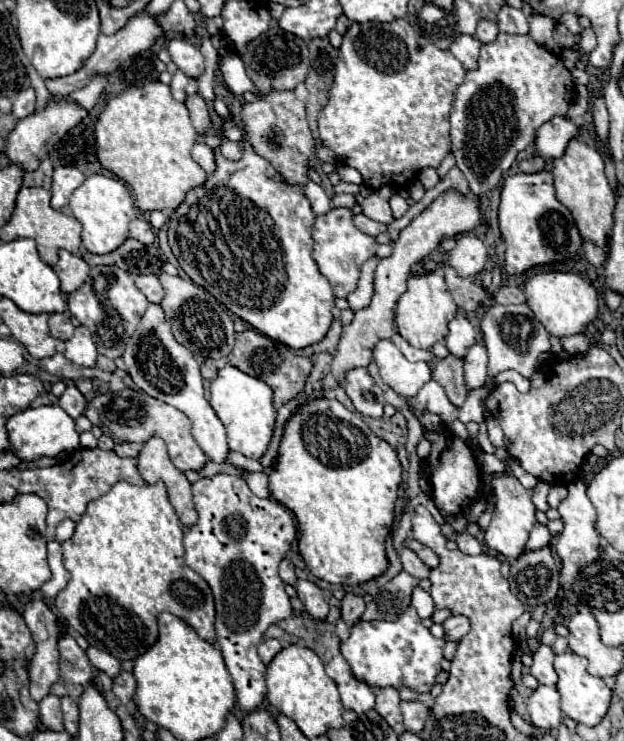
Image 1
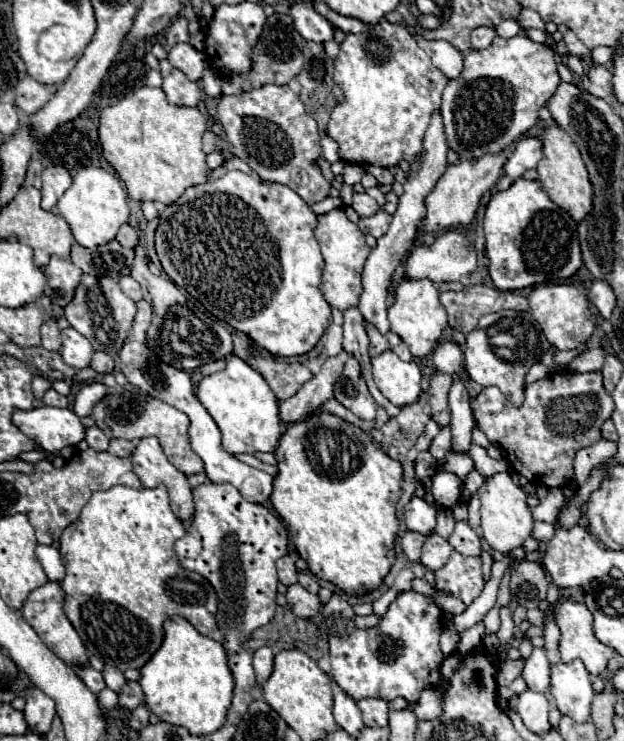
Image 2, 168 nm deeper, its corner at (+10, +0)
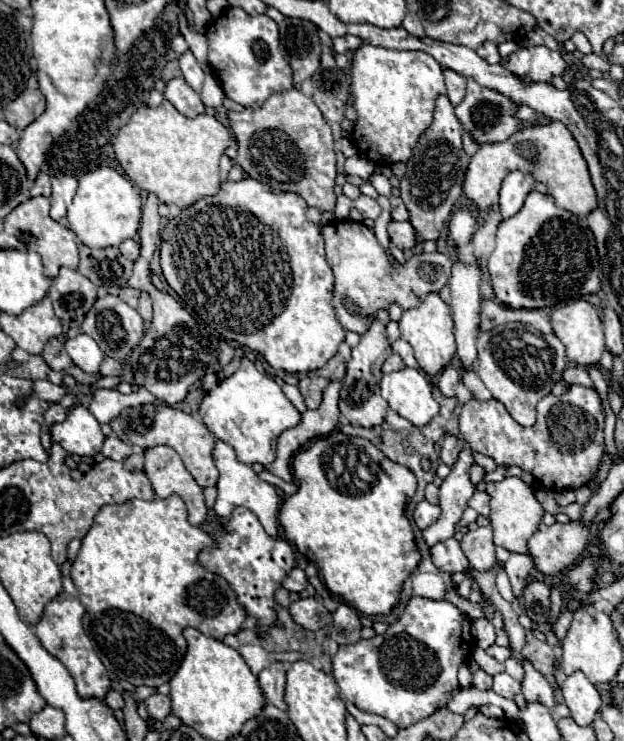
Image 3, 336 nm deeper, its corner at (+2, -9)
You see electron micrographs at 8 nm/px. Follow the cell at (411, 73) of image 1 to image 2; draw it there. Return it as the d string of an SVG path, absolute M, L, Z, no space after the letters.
M388 21L372 25L368 33L346 35L344 43L340 45L340 53L336 57L334 81L344 91L346 101L334 107L326 135L330 135L340 145L340 159L358 165L380 165L380 167L398 165L400 159L406 161L416 159L416 155L422 151L422 137L428 129L430 117L436 109L440 109L442 91L448 83L448 79L440 73L440 69L432 65L424 49L418 47L414 37L402 25Z

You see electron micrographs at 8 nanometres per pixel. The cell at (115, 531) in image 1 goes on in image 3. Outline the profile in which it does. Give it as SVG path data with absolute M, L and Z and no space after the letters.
M176 494L164 500L154 498L150 502L130 500L124 504L108 504L94 516L88 534L82 538L70 576L78 588L80 602L86 608L86 618L82 622L84 630L102 664L120 680L134 686L146 684L152 688L166 684L186 654L186 640L182 636L186 626L222 640L228 634L236 634L246 620L244 610L238 606L236 596L224 578L204 570L196 562L196 554L204 546L212 546L212 536L188 524L186 506Z

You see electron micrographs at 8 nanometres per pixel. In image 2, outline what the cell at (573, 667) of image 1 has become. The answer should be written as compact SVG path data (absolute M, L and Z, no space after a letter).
M578 659L572 663L552 665L550 693L562 715L572 717L576 723L588 721L594 689L590 683L590 673Z

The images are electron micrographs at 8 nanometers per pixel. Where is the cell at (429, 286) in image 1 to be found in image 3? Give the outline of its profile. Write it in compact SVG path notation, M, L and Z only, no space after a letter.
M428 294L420 306L410 308L400 318L400 334L402 338L414 348L414 356L420 364L420 368L434 376L444 366L448 366L456 354L456 338L454 338L454 322L452 322L452 310L450 306L440 298L440 294Z

